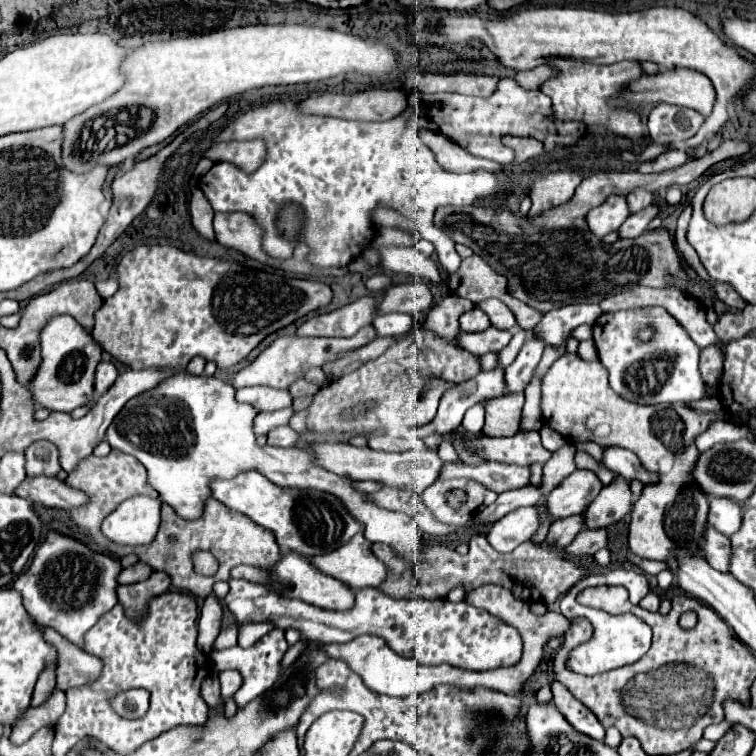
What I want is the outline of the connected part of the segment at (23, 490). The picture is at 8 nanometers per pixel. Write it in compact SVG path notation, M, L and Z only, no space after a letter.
M26 477L14 491L14 495L34 501L44 507L74 509L86 503L86 495L70 489L64 481L56 477Z

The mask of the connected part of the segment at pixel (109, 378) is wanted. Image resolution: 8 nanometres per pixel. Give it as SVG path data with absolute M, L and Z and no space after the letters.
M100 361L96 367L96 377L94 377L94 391L96 395L102 395L118 377L118 371L114 367L114 363L110 361Z

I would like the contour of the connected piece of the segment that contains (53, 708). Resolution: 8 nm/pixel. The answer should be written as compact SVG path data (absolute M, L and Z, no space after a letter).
M54 689L54 693L50 695L48 701L44 701L40 707L30 707L26 709L18 721L12 725L12 731L10 731L10 741L14 745L22 745L26 743L38 729L42 727L48 727L48 725L54 725L56 719L64 713L64 691L60 689Z

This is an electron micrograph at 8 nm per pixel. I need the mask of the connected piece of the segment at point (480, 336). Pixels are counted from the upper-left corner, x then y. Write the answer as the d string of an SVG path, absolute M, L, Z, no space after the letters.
M488 327L486 331L480 331L480 333L460 331L456 341L470 353L484 355L488 351L502 351L510 343L510 339L512 339L510 331L500 331L496 327Z

